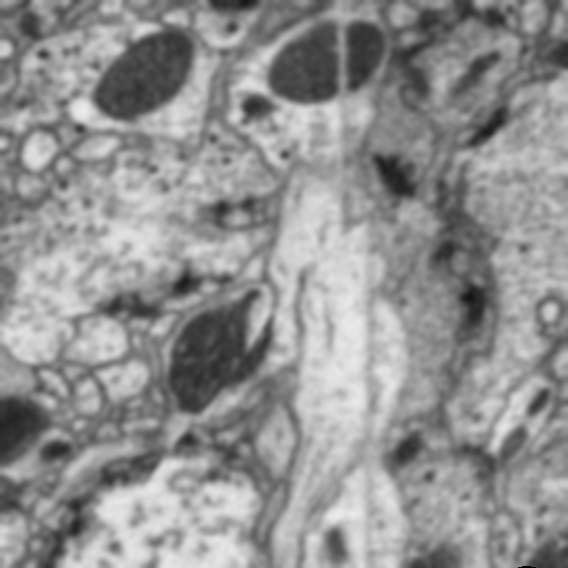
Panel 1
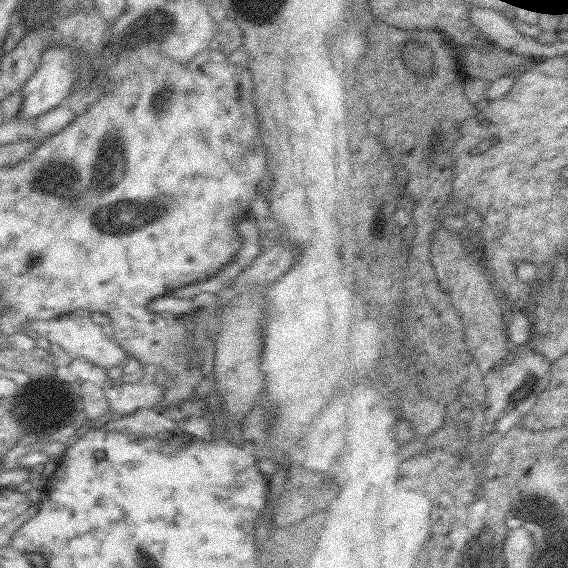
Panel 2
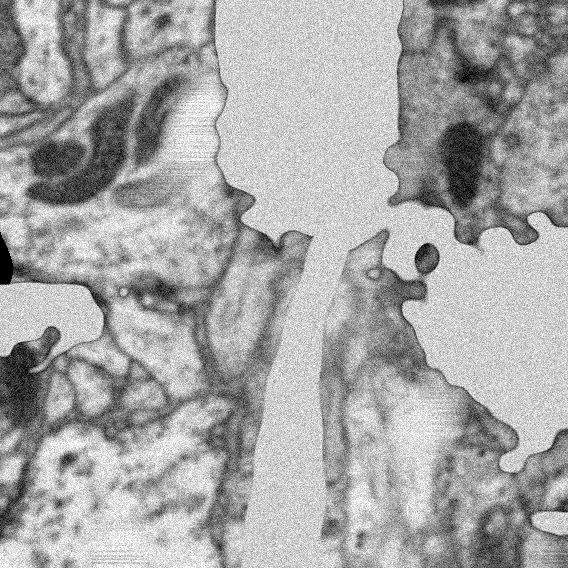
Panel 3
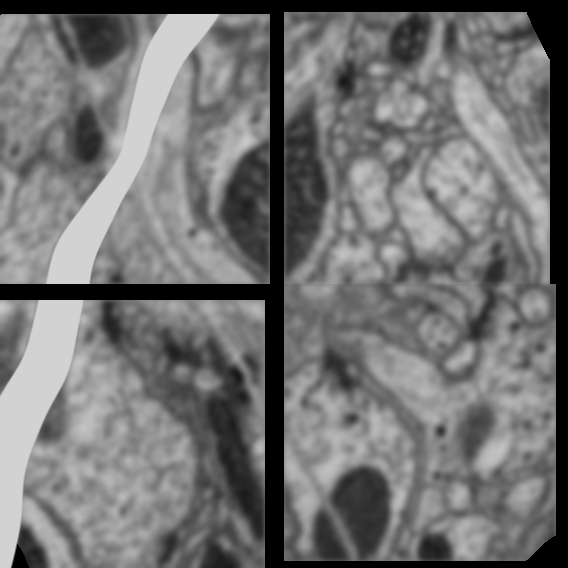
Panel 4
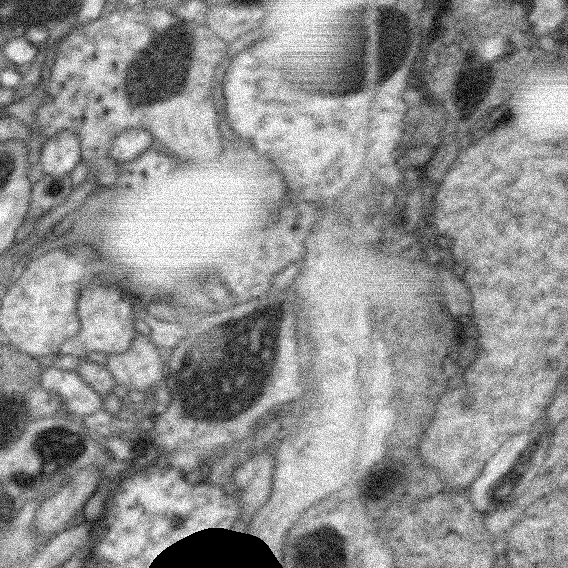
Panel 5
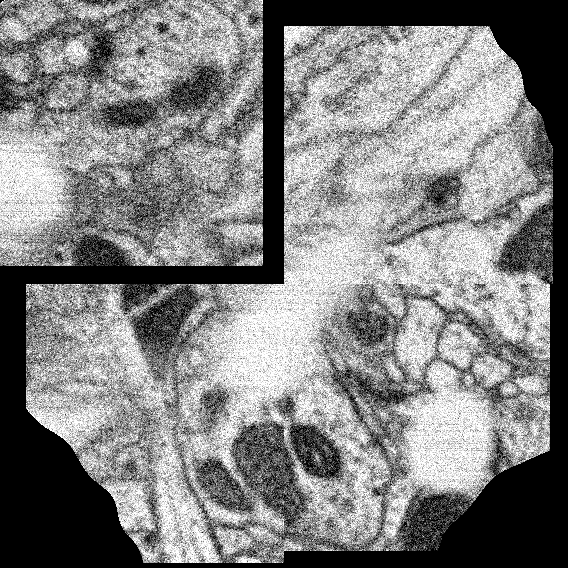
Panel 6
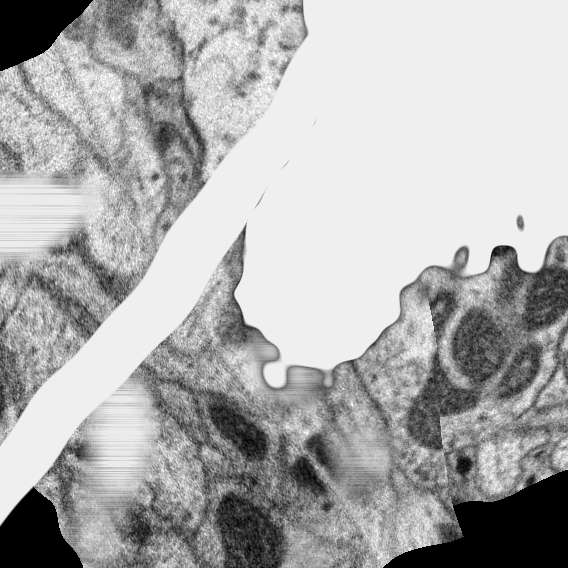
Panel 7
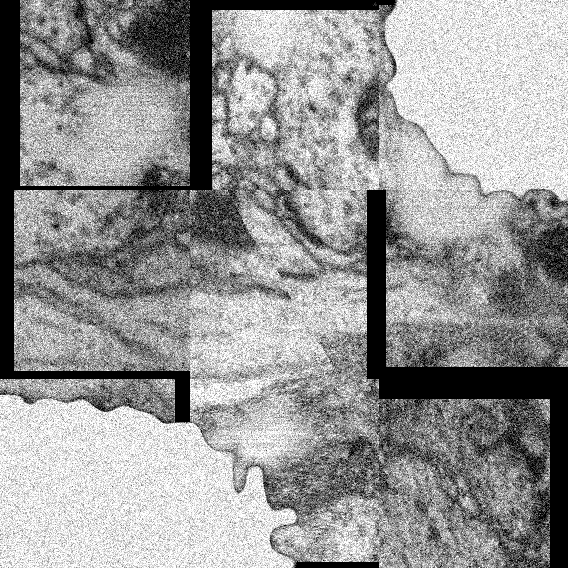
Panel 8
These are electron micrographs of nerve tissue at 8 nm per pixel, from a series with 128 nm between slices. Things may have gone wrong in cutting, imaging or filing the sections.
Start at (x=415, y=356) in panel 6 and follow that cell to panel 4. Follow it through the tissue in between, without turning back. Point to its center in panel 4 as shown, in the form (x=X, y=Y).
(x=434, y=240)

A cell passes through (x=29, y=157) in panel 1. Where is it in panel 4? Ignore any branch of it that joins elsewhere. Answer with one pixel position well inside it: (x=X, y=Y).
(x=534, y=304)

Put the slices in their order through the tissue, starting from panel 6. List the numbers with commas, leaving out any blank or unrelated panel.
6, 7, 3, 2, 8, 1, 5, 4

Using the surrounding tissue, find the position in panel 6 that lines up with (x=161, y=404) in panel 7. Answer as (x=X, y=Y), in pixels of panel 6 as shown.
(x=168, y=137)

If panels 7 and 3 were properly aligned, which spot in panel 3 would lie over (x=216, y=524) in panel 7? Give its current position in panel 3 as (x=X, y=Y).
(x=481, y=184)

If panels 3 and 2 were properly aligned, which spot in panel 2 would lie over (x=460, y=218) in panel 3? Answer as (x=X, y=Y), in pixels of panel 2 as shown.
(x=424, y=202)

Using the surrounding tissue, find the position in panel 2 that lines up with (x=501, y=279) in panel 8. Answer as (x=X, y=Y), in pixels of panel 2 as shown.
(x=291, y=46)

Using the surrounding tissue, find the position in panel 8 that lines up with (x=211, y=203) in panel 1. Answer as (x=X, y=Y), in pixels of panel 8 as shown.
(x=390, y=200)

